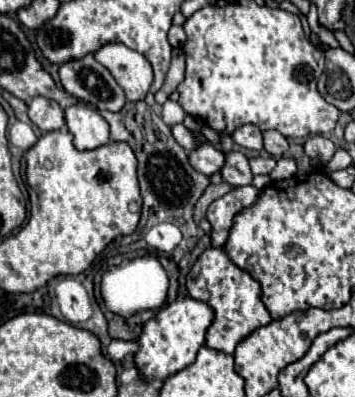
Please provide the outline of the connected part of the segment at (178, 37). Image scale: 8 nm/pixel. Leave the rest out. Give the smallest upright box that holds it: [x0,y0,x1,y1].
[168,25,186,47]

